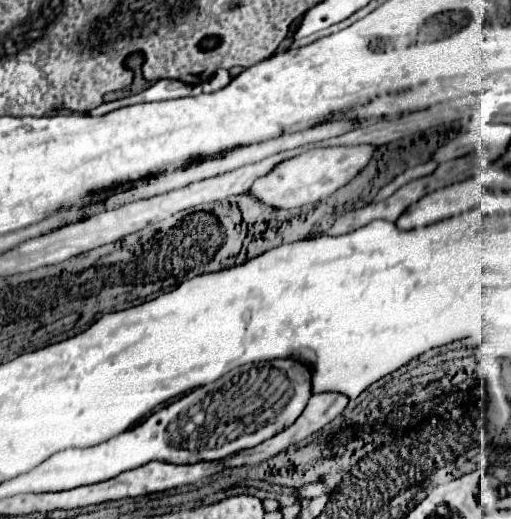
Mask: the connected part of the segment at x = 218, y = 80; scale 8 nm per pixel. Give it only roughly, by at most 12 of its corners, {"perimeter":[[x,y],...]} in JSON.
{"perimeter":[[219,69],[211,79],[203,81],[203,91],[213,93],[231,81],[229,71]]}

